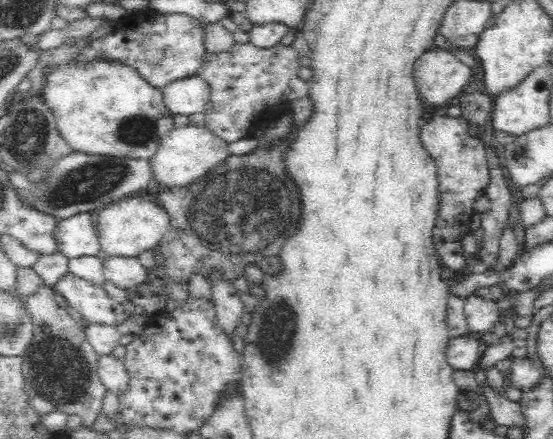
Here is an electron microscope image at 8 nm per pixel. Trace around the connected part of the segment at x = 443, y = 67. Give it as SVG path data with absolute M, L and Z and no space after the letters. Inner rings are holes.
M442 46L426 51L414 65L421 97L436 107L450 106L470 83L474 75L470 67Z

